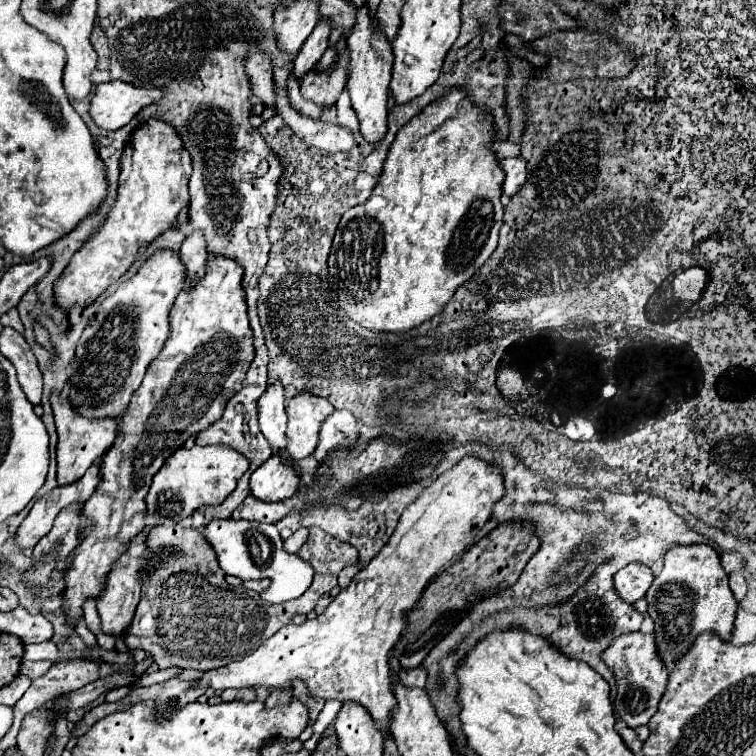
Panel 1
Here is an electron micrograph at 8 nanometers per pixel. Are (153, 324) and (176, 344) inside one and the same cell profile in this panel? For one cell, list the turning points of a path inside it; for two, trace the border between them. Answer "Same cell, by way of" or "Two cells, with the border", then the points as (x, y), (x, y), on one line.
Two cells, with the border (140, 385), (151, 361), (154, 361), (155, 357), (159, 356), (161, 349), (165, 346), (165, 341), (169, 338), (170, 312), (179, 293), (185, 289)

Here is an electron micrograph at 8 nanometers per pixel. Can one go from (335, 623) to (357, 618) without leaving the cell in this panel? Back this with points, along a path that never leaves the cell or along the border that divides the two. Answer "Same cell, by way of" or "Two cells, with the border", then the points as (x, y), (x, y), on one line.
Same cell, by way of (346, 621)

